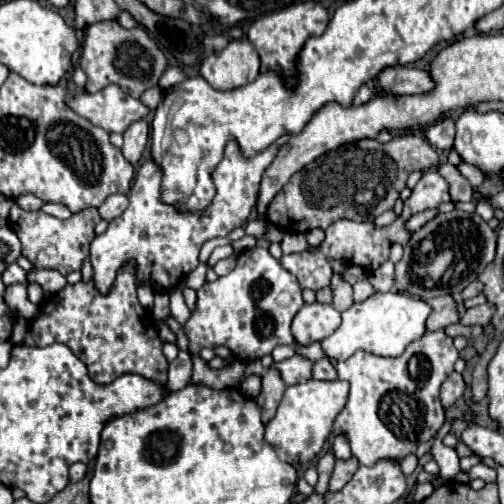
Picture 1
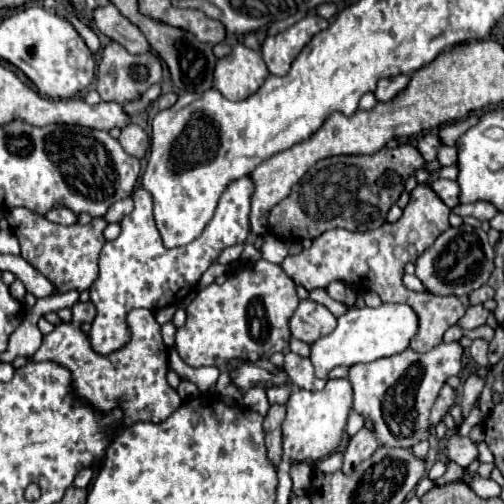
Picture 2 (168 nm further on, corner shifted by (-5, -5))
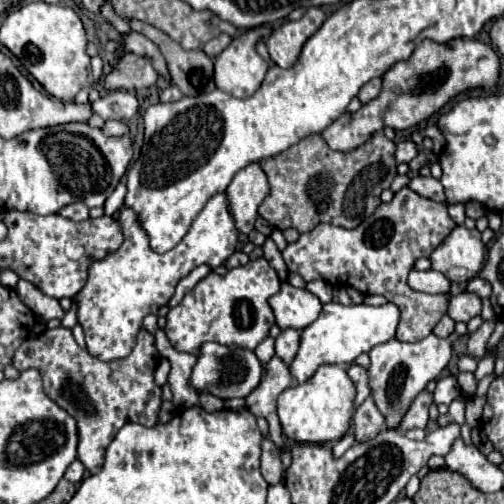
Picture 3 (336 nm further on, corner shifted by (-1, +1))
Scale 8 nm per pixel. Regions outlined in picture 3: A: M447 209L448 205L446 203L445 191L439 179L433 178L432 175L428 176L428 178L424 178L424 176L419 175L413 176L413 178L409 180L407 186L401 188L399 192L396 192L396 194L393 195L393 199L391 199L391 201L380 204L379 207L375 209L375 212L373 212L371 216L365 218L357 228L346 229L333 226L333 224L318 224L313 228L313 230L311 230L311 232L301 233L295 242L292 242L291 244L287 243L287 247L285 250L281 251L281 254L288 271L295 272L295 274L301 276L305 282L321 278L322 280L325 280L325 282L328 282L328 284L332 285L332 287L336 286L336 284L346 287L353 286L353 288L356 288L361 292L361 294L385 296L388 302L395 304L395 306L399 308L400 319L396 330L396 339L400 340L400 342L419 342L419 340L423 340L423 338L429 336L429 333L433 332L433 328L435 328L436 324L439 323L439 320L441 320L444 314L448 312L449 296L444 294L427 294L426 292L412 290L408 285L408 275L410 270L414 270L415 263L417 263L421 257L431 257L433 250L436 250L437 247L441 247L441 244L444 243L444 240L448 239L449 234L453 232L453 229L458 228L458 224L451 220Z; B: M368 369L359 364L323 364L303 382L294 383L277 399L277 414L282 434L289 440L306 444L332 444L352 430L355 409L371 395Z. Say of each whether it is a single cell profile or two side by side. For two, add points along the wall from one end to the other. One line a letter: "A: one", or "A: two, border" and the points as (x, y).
A: two, border (406, 186), (419, 195), (435, 201), (445, 202)
B: two, border (347, 366), (346, 373), (354, 383), (355, 388), (354, 409)

